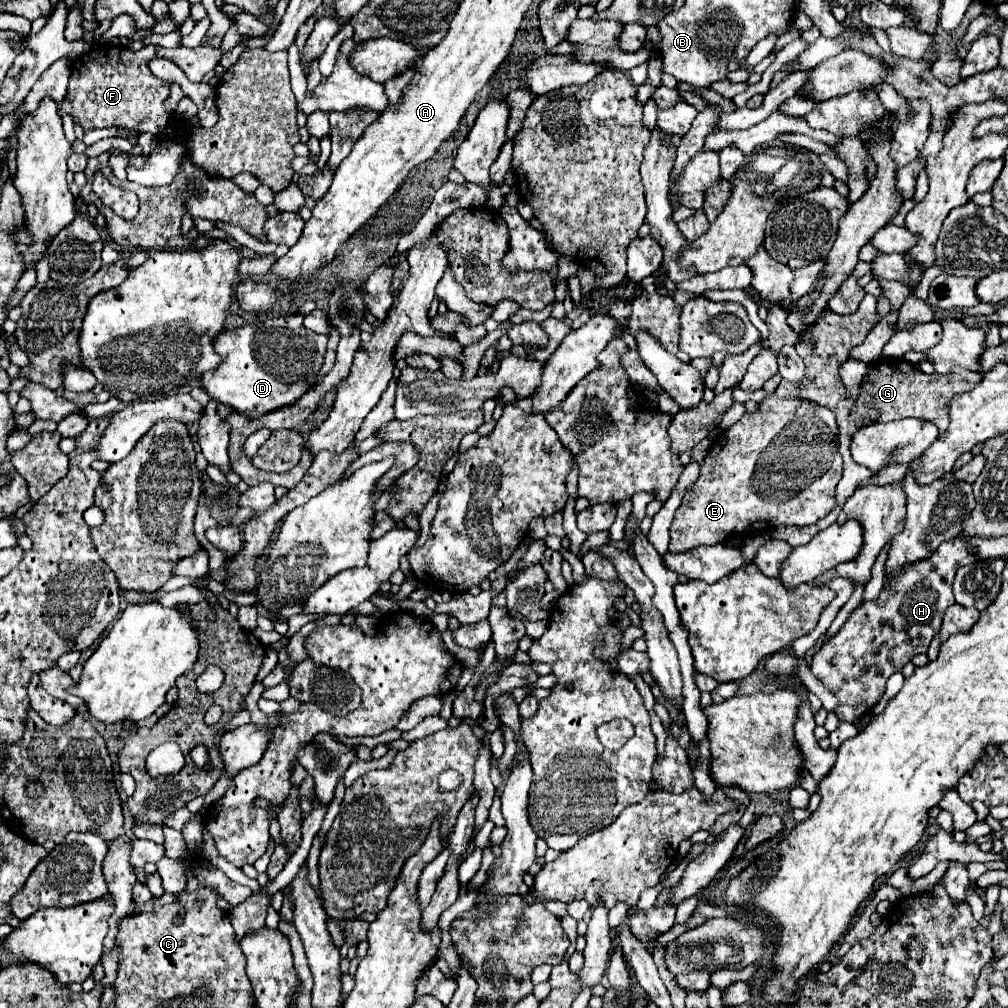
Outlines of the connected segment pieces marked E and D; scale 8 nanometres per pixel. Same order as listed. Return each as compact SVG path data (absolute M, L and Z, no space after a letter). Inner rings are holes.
M764 398L760 410L744 414L734 426L724 430L702 460L700 478L674 514L670 526L668 552L680 554L704 544L720 544L730 534L768 530L776 526L808 526L830 514L836 506L836 484L842 478L842 456L838 450L838 424L834 412L820 404L798 398ZM790 442L798 444L790 452Z
M302 314L270 318L268 324L248 324L236 330L224 330L214 344L222 356L218 368L204 372L200 382L212 400L232 406L236 412L260 418L276 408L294 404L314 384L326 354L328 336L306 330Z

